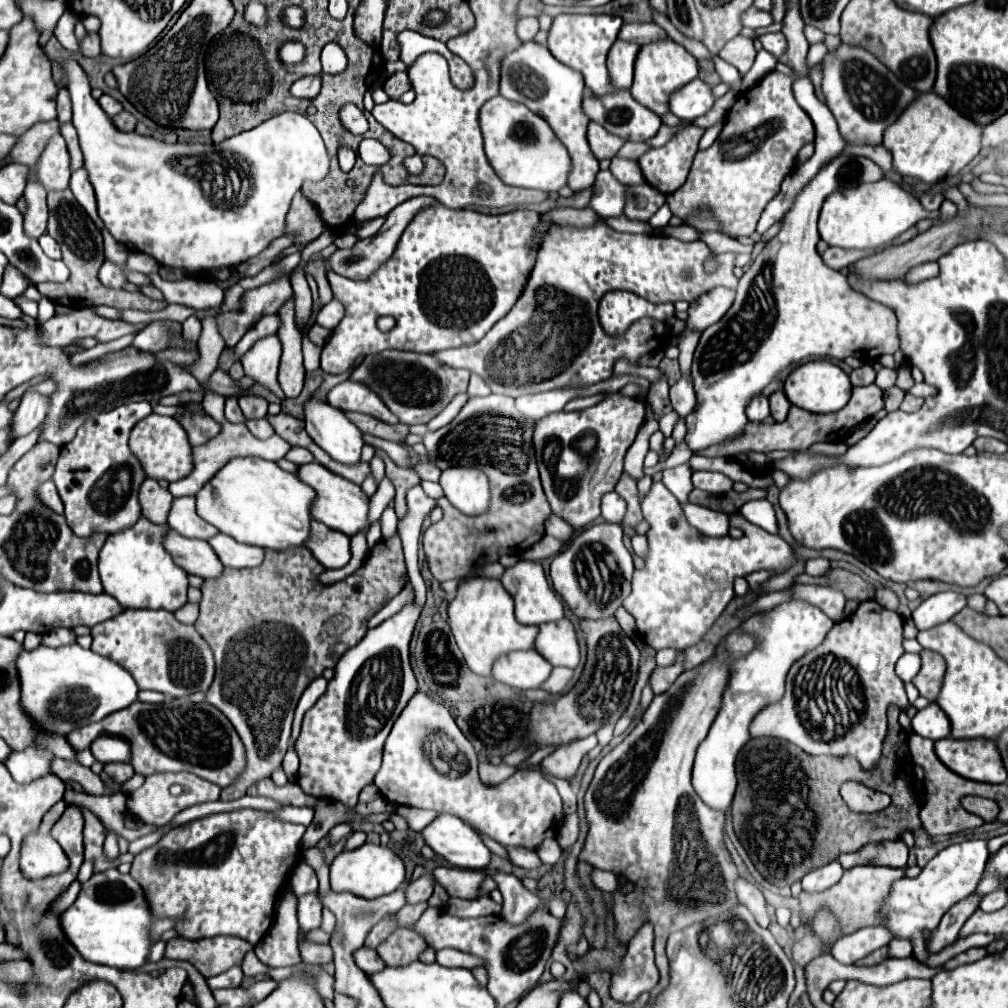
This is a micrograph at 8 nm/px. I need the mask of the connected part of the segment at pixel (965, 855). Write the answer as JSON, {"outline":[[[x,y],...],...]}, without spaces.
{"outline":[[[964,840],[962,844],[952,844],[938,852],[916,878],[902,878],[894,882],[892,892],[884,904],[884,926],[892,930],[896,938],[910,938],[913,956],[924,963],[930,953],[923,939],[924,928],[938,928],[940,918],[956,902],[970,896],[980,882],[982,868],[988,860],[988,840]]]}

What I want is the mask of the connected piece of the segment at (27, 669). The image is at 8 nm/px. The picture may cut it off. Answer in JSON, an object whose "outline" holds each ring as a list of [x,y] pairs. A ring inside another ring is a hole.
{"outline":[[[78,644],[24,650],[18,656],[18,672],[22,680],[22,708],[36,720],[42,720],[50,732],[68,734],[74,728],[124,710],[138,700],[138,684],[126,668]]]}

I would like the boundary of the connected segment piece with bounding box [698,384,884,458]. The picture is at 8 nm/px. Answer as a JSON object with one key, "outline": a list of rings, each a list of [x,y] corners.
{"outline":[[[876,384],[854,388],[852,398],[846,404],[846,408],[834,412],[834,414],[810,414],[808,410],[802,410],[798,406],[790,408],[790,414],[784,422],[772,422],[772,424],[754,424],[748,422],[746,436],[742,440],[730,440],[730,444],[722,444],[722,448],[708,448],[706,452],[698,452],[702,456],[736,456],[740,452],[772,452],[772,450],[806,450],[814,442],[826,442],[826,440],[844,440],[850,428],[858,426],[860,422],[872,418],[878,410],[884,408],[882,390]]]}

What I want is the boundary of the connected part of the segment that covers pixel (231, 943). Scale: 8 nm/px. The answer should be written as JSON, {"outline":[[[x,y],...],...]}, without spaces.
{"outline":[[[216,936],[202,940],[174,938],[168,940],[166,958],[188,960],[204,974],[204,978],[210,978],[226,972],[234,964],[242,964],[242,958],[248,950],[252,950],[252,944],[234,936]]]}

